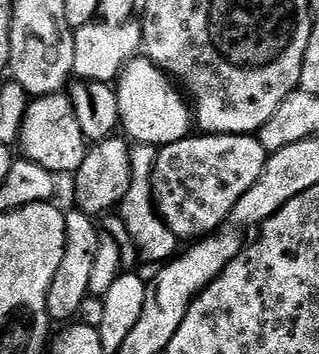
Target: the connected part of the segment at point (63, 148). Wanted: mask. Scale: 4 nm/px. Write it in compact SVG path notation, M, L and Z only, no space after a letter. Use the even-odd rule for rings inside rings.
M57 92L38 96L30 102L19 140L19 151L24 158L30 159L35 165L43 165L54 175L73 175L85 160L88 148L85 134L75 117L72 98L68 94Z

